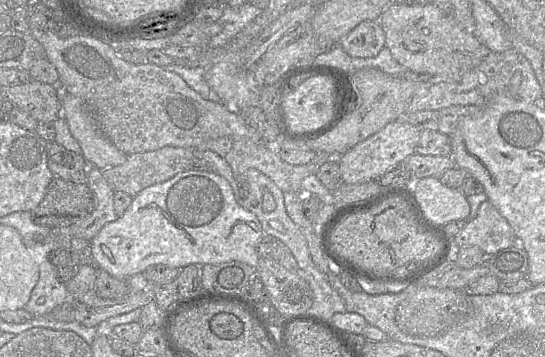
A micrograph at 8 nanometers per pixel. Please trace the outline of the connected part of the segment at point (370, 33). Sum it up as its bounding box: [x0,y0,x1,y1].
[338,21,385,57]

